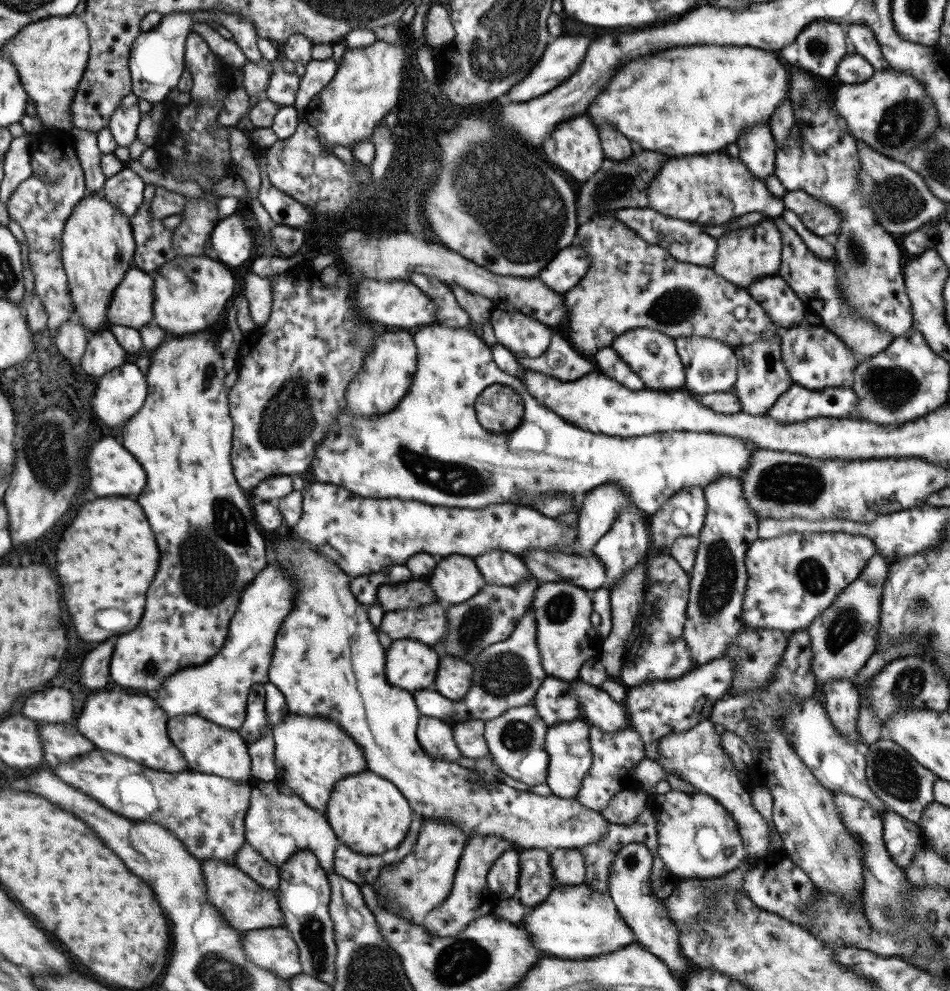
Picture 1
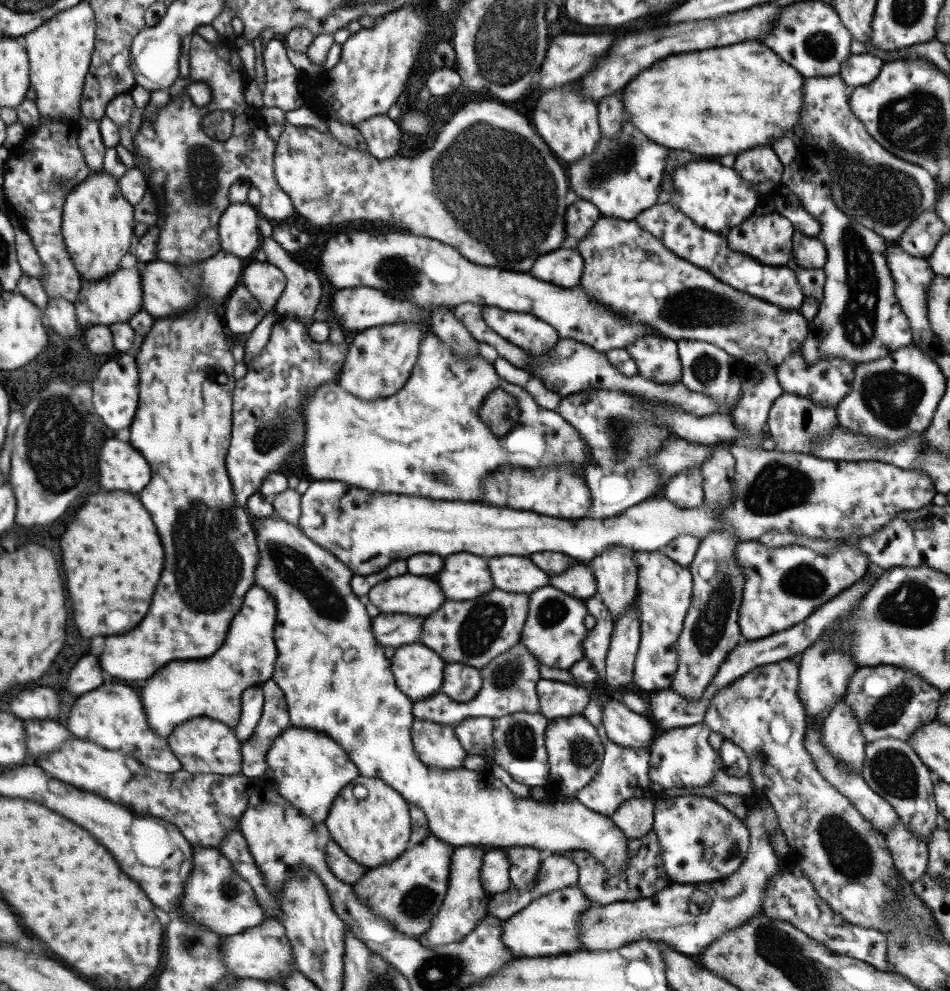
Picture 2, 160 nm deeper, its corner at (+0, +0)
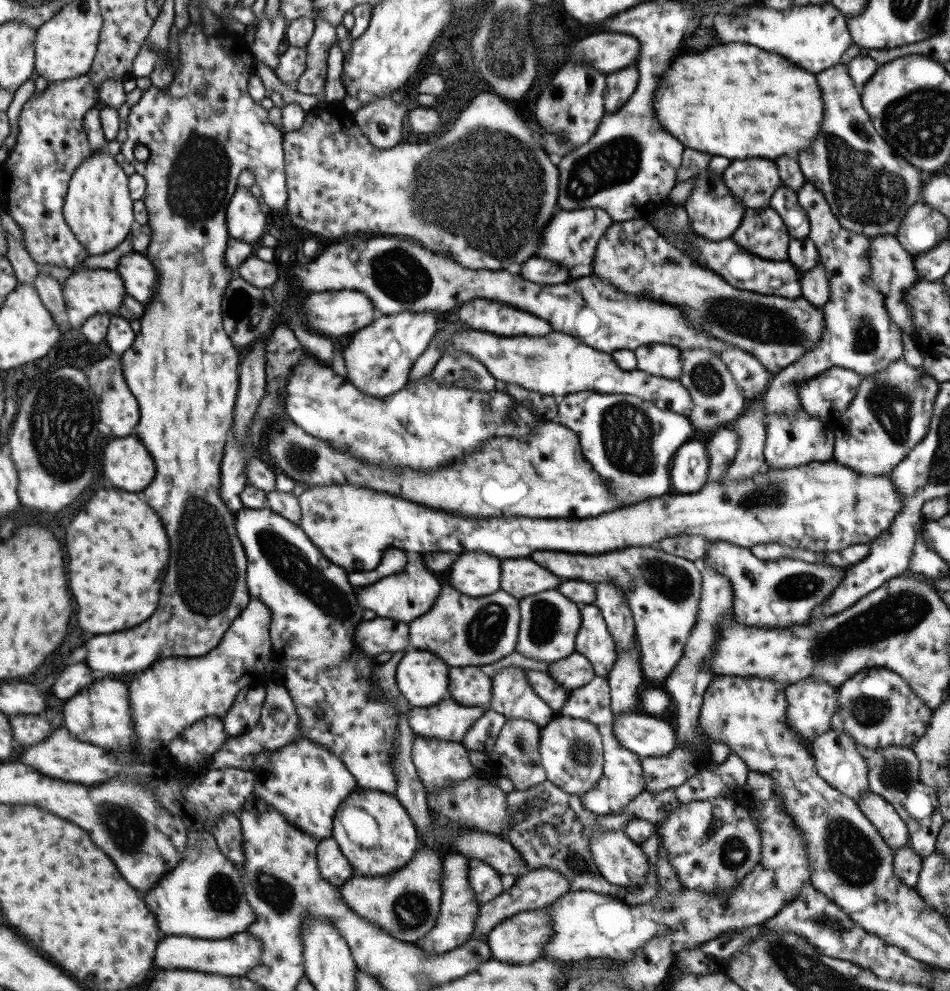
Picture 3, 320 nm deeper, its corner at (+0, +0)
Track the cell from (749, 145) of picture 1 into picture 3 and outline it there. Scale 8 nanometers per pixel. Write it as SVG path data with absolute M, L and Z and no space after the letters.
M763 158L732 160L723 170L721 178L746 209L767 207L775 189L782 186L775 164Z

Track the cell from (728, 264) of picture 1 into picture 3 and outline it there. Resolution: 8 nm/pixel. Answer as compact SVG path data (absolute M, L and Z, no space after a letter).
M771 207L746 209L731 239L737 246L770 261L787 261L789 234Z

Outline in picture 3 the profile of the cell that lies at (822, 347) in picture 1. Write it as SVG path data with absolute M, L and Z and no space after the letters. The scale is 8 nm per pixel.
M827 368L814 378L798 382L800 405L809 416L835 423L856 396L861 379L848 368Z

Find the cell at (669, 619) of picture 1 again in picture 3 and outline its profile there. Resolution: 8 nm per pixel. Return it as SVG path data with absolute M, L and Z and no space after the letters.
M626 546L603 554L567 554L533 552L533 562L545 566L551 574L565 580L621 585L634 624L634 640L639 653L642 676L649 682L661 682L682 657L682 648L696 623L701 596L701 576L695 562L663 552L657 547Z

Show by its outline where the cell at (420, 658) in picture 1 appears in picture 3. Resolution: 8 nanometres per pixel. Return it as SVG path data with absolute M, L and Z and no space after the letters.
M405 652L394 672L399 692L410 707L427 707L449 697L447 668L431 652Z

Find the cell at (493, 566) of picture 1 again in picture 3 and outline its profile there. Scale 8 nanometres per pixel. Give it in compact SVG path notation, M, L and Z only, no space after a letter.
M515 558L501 562L501 590L509 592L515 598L557 588L557 584L559 584L557 576L533 564L531 560Z

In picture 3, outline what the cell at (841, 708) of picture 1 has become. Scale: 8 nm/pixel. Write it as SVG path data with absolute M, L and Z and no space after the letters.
M829 728L827 732L816 736L808 745L816 773L837 792L845 794L853 802L857 802L864 792L869 791L866 777L868 768L863 757L856 751L857 744L850 736Z

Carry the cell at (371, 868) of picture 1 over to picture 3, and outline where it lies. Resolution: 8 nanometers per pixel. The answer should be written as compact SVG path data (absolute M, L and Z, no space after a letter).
M331 837L319 840L315 857L321 878L329 884L340 887L348 878L356 874Z

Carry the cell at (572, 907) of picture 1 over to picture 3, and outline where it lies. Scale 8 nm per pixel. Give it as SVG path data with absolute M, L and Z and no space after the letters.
M547 907L517 912L517 914L499 922L486 935L487 947L489 947L489 953L491 953L490 958L499 962L505 962L506 964L529 964L539 957L543 957L545 944L553 936L553 931L551 931L551 918L547 915Z

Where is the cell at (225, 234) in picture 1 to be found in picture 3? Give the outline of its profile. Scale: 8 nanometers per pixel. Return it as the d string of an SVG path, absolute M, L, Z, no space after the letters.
M236 187L226 206L228 238L255 246L259 244L265 230L265 213L259 209L259 202L248 188Z

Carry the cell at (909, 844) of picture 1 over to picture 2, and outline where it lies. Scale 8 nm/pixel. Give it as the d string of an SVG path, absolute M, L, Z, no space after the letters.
M898 820L883 833L896 872L909 883L926 872L928 850L925 841L915 838Z

